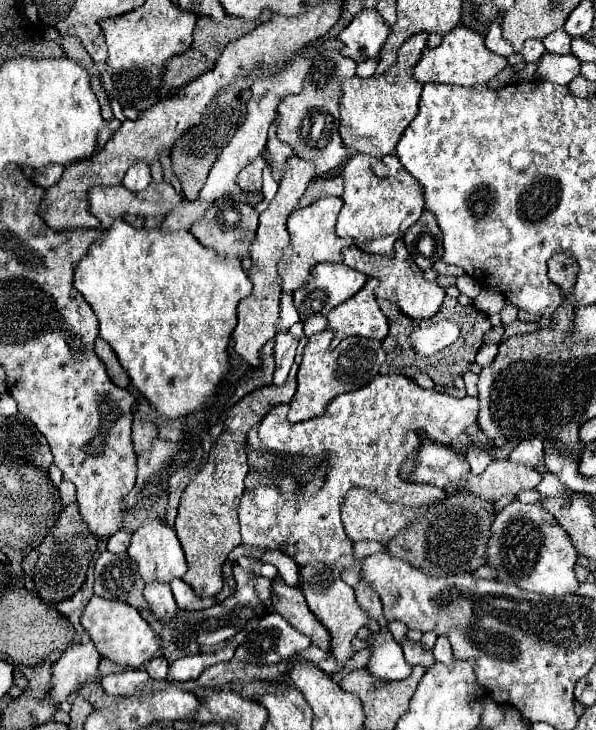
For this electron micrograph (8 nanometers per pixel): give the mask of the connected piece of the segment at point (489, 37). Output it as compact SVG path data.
M490 22L488 34L486 34L486 46L488 46L488 50L492 50L492 52L496 52L496 54L500 54L500 56L506 56L506 58L514 54L512 46L502 38L500 26L498 26L498 24L492 24L492 22Z

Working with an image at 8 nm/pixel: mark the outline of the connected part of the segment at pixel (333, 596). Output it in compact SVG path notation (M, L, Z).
M316 564L316 566L302 566L300 570L300 578L302 578L302 592L306 596L306 602L308 602L308 608L310 612L326 626L326 630L330 632L330 654L336 658L338 664L344 664L348 658L352 658L354 650L352 650L352 638L356 636L356 632L368 622L368 614L356 604L356 598L354 598L354 590L342 582L340 578L338 580L332 580L332 578L326 578L328 574L322 572L322 566Z

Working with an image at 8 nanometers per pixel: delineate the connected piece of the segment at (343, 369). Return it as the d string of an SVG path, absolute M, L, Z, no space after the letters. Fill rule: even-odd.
M326 330L314 334L304 348L304 358L298 370L298 390L290 402L288 420L302 422L324 414L332 398L366 386L380 372L384 360L386 360L386 352L380 340L348 336L334 350L326 350Z

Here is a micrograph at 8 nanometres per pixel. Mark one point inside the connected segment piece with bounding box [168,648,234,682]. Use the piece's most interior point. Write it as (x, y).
(191, 667)

